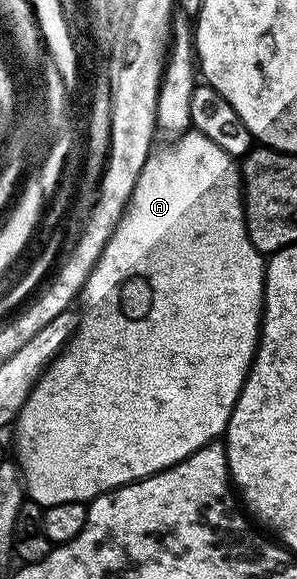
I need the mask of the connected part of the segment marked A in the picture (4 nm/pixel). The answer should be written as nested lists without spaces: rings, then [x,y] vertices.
[[[193,129],[167,143],[170,144],[163,151],[155,150],[148,157],[136,181],[136,189],[130,194],[126,212],[118,222],[108,245],[104,245],[104,253],[100,253],[100,261],[96,261],[88,277],[86,288],[80,296],[80,318],[74,335],[66,344],[65,351],[61,351],[38,378],[37,385],[32,389],[16,420],[16,462],[22,469],[29,502],[39,503],[43,509],[65,503],[86,503],[98,495],[135,483],[137,479],[146,479],[149,475],[160,473],[184,461],[205,443],[215,442],[225,432],[226,422],[232,417],[232,409],[240,397],[250,365],[254,362],[262,325],[266,263],[263,252],[255,249],[246,232],[246,208],[239,164],[235,156],[224,153],[220,145],[208,141],[204,133]]]

